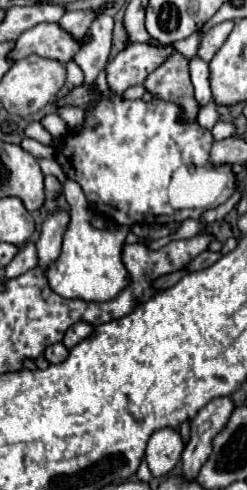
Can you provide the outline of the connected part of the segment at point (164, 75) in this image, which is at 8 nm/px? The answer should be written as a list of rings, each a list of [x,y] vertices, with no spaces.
[[[171,54],[167,62],[157,66],[143,82],[145,90],[165,102],[181,106],[181,120],[195,122],[199,106],[193,98],[193,84],[189,78],[189,60],[181,54]]]

